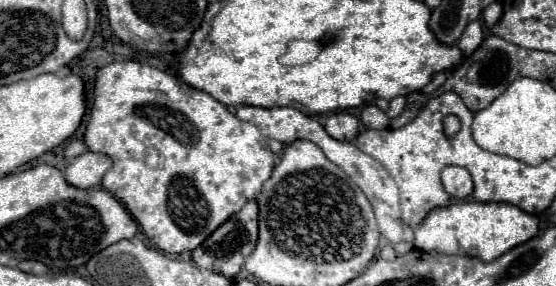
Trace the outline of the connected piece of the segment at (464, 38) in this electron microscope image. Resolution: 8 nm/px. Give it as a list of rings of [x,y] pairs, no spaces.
[[[469,22],[465,32],[461,34],[457,46],[463,50],[465,56],[473,54],[477,50],[477,46],[483,42],[483,30],[481,30],[481,24],[479,22]]]

